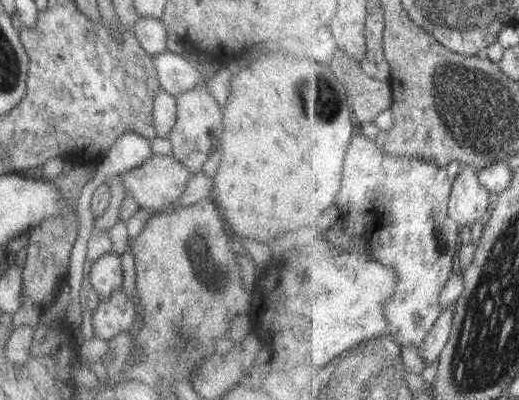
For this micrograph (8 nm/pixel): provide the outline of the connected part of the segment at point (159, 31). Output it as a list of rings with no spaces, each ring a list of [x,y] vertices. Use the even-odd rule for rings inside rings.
[[[137,18],[131,26],[139,46],[152,57],[166,50],[166,30],[159,19]]]

